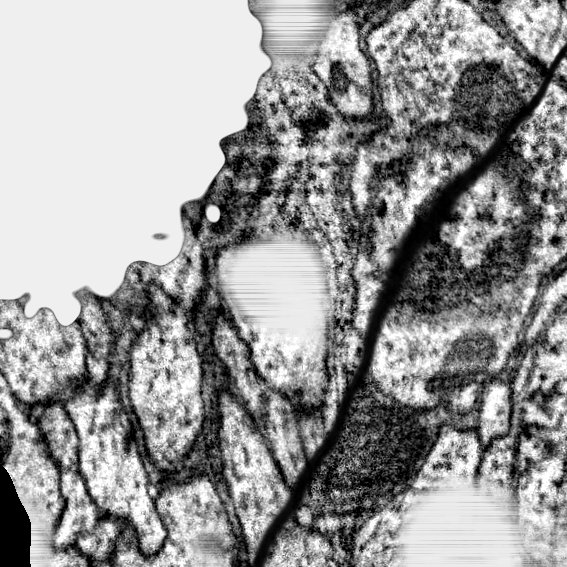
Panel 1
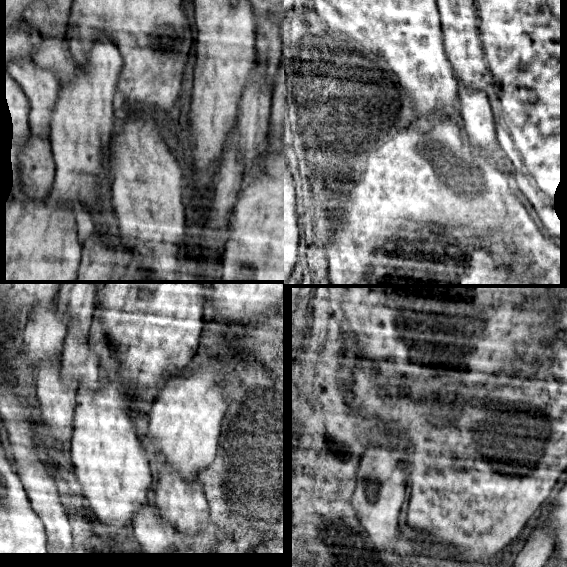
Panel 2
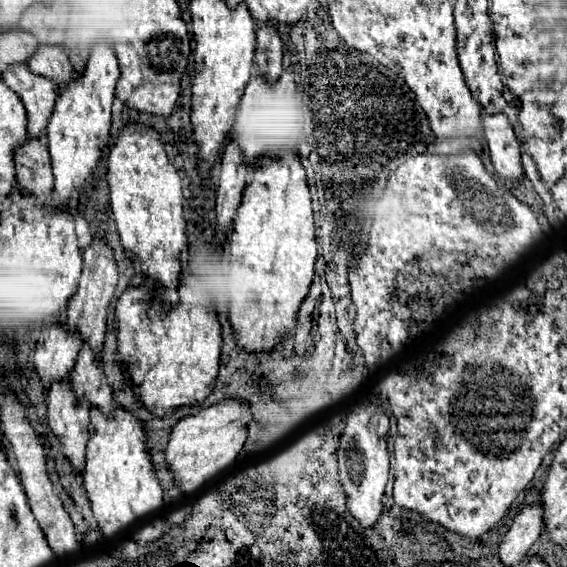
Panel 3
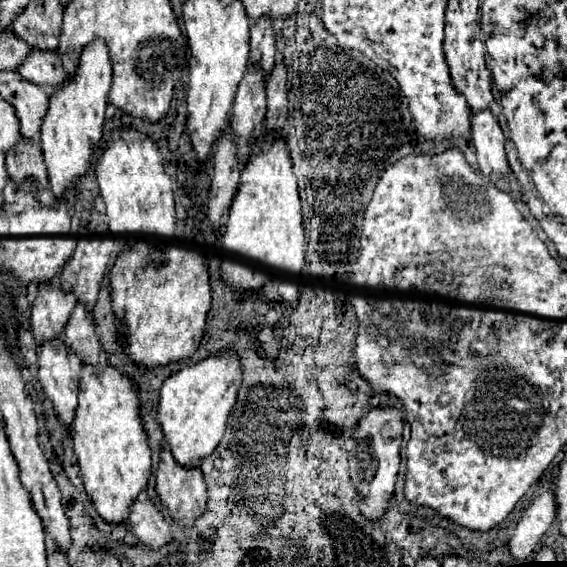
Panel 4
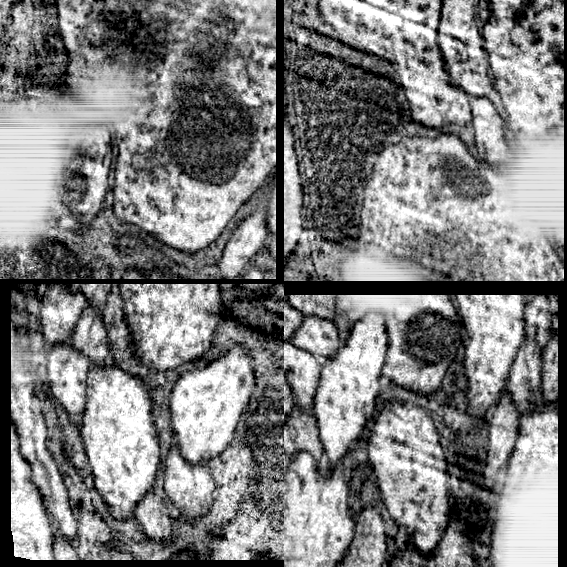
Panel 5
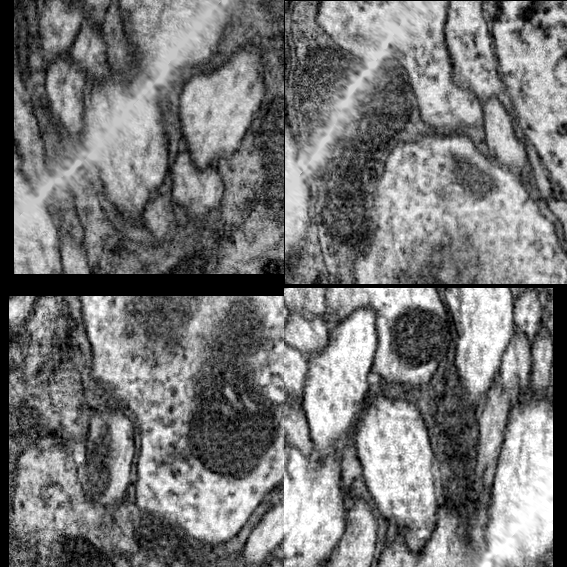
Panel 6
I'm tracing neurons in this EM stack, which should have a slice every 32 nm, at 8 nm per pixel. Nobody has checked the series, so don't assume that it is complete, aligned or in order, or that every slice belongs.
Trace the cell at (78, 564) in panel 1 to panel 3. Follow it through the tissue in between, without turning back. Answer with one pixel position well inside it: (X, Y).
(15, 48)

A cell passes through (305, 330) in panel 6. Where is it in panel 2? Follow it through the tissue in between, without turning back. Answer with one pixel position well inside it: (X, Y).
(55, 55)

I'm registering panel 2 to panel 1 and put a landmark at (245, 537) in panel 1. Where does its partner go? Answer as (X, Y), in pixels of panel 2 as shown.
(198, 46)

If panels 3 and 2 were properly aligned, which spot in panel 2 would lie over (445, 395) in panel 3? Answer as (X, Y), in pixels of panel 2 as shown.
(466, 420)

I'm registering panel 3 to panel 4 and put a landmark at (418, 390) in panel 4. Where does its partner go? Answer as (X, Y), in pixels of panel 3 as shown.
(403, 379)

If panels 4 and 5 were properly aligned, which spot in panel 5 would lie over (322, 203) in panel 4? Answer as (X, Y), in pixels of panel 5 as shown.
(320, 175)

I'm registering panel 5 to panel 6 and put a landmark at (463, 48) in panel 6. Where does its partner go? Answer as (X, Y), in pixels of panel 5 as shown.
(453, 51)

